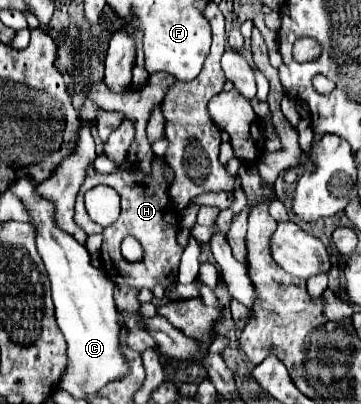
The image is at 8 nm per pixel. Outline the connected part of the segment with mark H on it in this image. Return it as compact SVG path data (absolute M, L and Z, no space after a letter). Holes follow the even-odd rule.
M155 157L153 161L153 175L151 177L143 177L137 175L137 169L117 169L117 173L113 175L101 175L95 169L87 171L87 177L77 193L77 203L75 203L75 223L79 227L83 227L87 231L87 235L95 235L95 233L105 233L103 239L103 269L105 273L111 277L113 283L117 285L131 285L137 289L153 289L155 285L161 287L169 287L175 281L175 273L179 269L179 259L183 249L177 245L177 227L171 225L169 221L169 213L171 213L171 203L169 203L169 195L167 195L167 179L161 175L161 159ZM101 179L117 179L117 193L121 197L121 215L117 219L117 225L109 227L109 229L101 229L97 223L93 223L85 211L83 205L83 195L87 189L91 189L93 185L97 185ZM133 235L145 249L145 259L141 263L125 263L121 259L121 241L123 237Z

